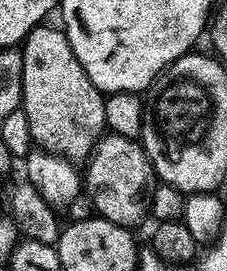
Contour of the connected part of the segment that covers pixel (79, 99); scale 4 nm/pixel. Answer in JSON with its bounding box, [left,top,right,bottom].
[21,24,106,160]

